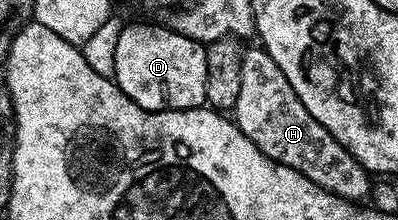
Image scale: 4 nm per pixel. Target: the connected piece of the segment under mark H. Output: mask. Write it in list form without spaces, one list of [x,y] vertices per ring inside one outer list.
[[[256,46],[250,48],[249,51],[247,48],[241,54],[240,61],[242,63],[242,89],[238,92],[234,122],[240,128],[241,133],[250,137],[250,141],[254,141],[256,148],[273,163],[281,163],[302,173],[302,177],[314,181],[314,185],[343,199],[367,200],[364,198],[367,197],[368,190],[372,187],[371,181],[373,182],[369,172],[364,170],[364,166],[325,127],[318,125],[318,121],[314,121],[314,117],[310,117],[310,109],[306,109],[306,105],[302,105],[302,101],[298,101],[298,93],[294,93],[294,85],[290,85],[290,81],[286,81],[286,73],[282,73],[282,69],[278,69],[274,57],[270,57],[259,46]]]

